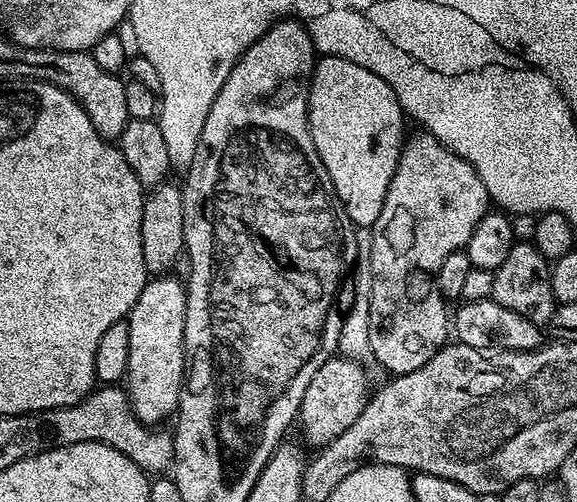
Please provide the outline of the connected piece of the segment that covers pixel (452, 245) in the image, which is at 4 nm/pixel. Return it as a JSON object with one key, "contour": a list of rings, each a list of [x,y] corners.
{"contour":[[[429,133],[411,134],[405,140],[396,173],[384,197],[384,209],[376,217],[370,235],[370,355],[387,367],[391,376],[407,375],[424,365],[441,347],[447,346],[448,315],[434,312],[430,303],[422,303],[432,291],[432,276],[442,268],[444,257],[463,250],[472,237],[472,229],[491,210],[492,200],[472,165],[452,153]]]}

